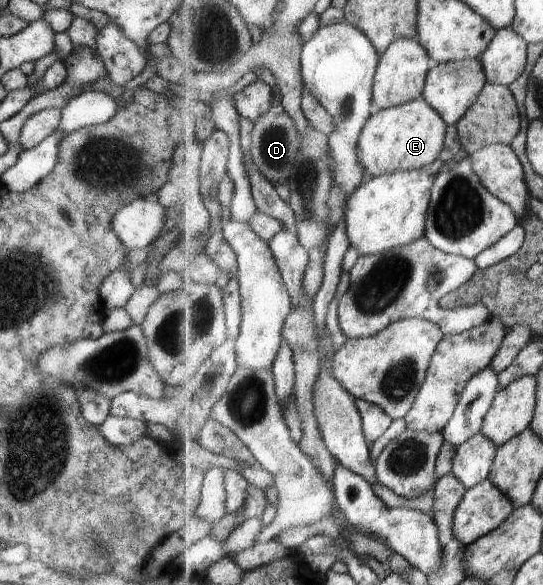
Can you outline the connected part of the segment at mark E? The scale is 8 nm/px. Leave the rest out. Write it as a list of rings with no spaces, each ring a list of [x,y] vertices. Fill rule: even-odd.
[[[424,97],[405,105],[376,110],[359,141],[360,163],[366,169],[363,182],[396,171],[429,167],[444,150],[448,125]]]

